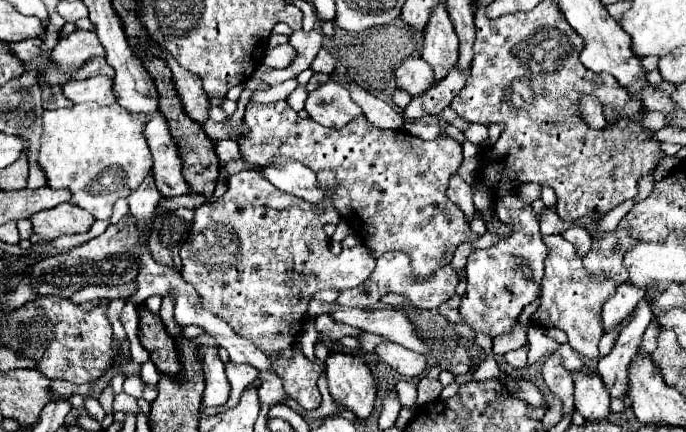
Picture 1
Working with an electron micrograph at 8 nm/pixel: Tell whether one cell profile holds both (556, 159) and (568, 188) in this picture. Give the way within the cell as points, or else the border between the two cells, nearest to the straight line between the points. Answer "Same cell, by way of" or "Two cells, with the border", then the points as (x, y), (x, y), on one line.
Same cell, by way of (545, 166), (567, 181)

